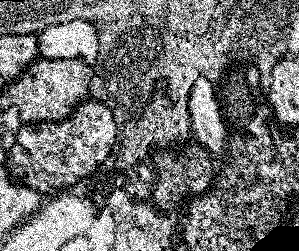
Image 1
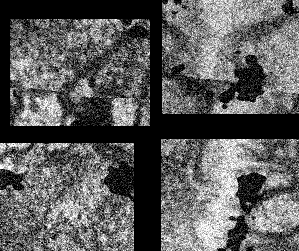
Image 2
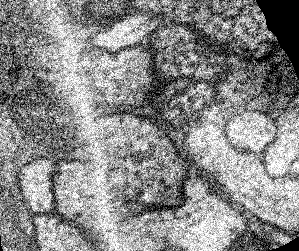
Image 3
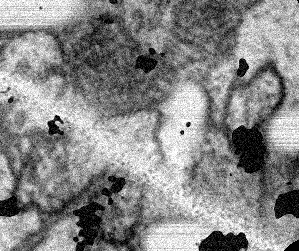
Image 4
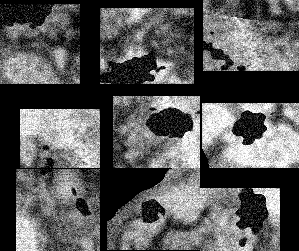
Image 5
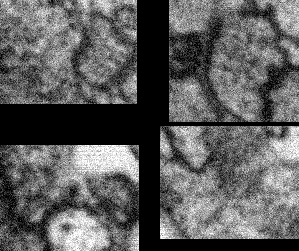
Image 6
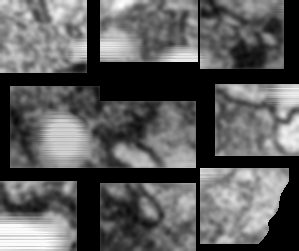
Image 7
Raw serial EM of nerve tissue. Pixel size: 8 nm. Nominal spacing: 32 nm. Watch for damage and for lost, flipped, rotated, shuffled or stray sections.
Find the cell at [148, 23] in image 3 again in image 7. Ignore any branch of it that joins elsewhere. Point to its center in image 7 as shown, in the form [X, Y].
[125, 151]

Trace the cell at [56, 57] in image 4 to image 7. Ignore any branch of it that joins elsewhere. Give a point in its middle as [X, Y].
[294, 136]

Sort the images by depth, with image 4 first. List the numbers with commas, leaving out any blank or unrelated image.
4, 2, 3, 1, 6, 5, 7

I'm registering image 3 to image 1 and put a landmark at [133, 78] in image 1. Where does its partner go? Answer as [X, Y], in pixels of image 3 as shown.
[64, 119]

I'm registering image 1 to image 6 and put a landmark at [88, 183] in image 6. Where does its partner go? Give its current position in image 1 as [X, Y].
[252, 117]

